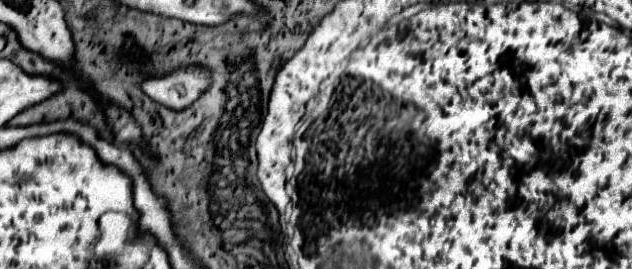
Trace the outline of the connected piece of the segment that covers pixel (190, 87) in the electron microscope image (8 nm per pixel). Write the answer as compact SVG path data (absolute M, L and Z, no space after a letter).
M188 66L184 70L176 70L164 78L146 80L142 84L144 92L152 96L152 100L168 106L168 108L186 108L208 88L210 76L200 66Z

